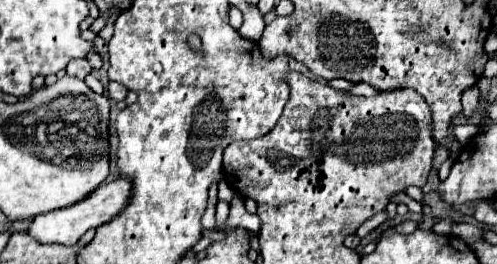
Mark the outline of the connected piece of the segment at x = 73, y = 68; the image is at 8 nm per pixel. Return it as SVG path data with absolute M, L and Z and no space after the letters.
M71 59L69 65L67 65L67 73L75 75L79 79L83 79L89 71L91 71L91 65L89 65L87 59Z

